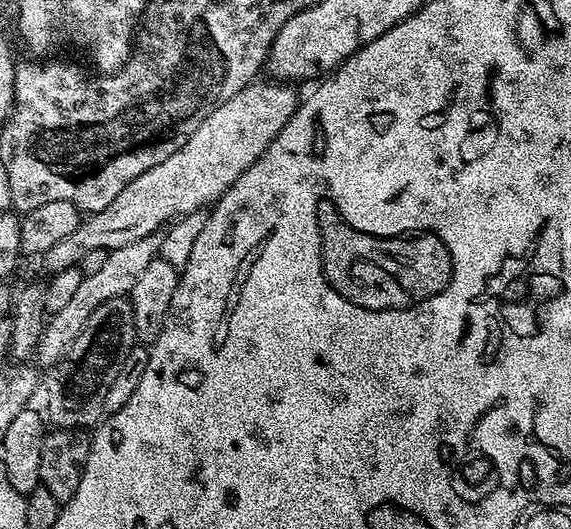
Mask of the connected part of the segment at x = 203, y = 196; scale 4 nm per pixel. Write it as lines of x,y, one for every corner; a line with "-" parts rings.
284,81
260,82
247,83
230,97
230,101
218,105
218,109
190,133
186,145
182,145
178,153
170,153
166,161
154,165
154,169
146,169
142,177
134,177
106,209
81,218
78,229
74,229
70,237
58,241
58,245
51,246
42,257
48,273
79,265
82,257
94,249
110,252
141,240
147,234
167,228
184,215
215,204
221,195
225,195
240,174
262,157
298,106
298,95
296,99
296,91
292,88
295,86

